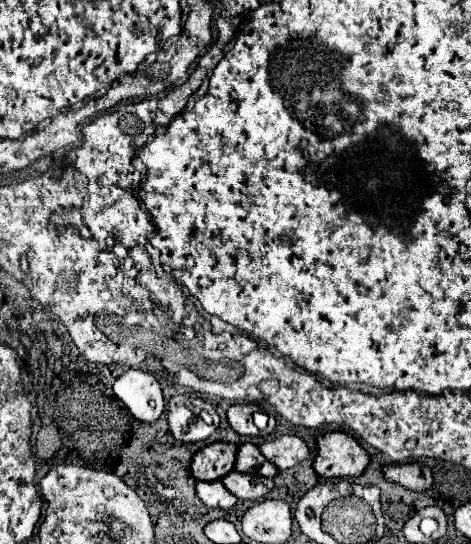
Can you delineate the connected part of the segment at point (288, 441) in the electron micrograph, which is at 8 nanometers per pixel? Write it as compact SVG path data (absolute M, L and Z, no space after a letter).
M282 435L278 439L264 441L260 445L260 451L278 469L296 467L304 459L308 459L308 455L310 455L310 449L304 443L304 439L302 437L296 437L296 435Z

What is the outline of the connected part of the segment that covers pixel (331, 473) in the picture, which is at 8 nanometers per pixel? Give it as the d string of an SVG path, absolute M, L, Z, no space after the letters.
M326 433L318 439L314 471L326 479L360 477L370 465L366 449L348 433Z

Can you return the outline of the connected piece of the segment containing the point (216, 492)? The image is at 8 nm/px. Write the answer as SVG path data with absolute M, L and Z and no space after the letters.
M198 481L196 483L196 493L202 499L206 507L218 507L218 509L232 509L238 501L236 495L232 495L222 481Z

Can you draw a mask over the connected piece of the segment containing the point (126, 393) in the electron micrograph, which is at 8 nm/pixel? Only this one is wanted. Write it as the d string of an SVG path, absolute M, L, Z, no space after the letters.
M130 369L114 381L116 397L126 405L134 419L154 423L164 413L164 395L160 383L146 371Z

